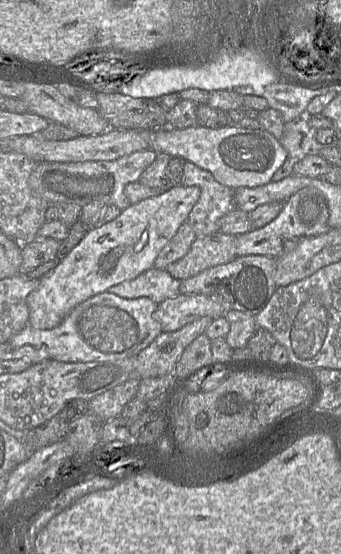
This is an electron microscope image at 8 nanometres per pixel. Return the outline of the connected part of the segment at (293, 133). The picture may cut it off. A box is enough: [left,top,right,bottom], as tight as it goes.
[272,110,324,182]

